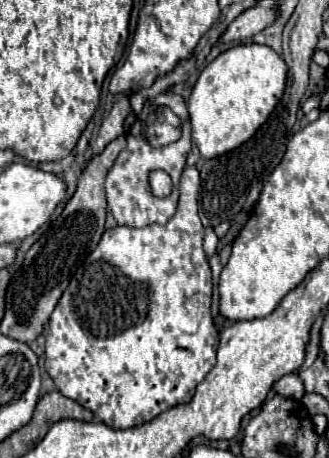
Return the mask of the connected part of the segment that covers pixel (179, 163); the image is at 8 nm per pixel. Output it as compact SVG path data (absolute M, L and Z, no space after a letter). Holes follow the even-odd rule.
M163 92L155 98L157 106L169 106L177 118L181 120L181 138L169 146L159 146L153 148L141 134L143 123L137 119L131 126L131 130L127 132L127 146L125 150L119 152L113 168L107 174L107 206L111 210L111 214L115 216L115 220L121 226L133 226L133 228L143 228L149 224L167 224L167 220L177 212L177 200L179 200L179 178L181 172L185 168L185 158L191 150L191 124L189 124L189 112L185 106L185 100L179 94L173 92ZM151 170L165 170L171 180L173 180L173 192L167 198L155 198L149 192L149 184L147 184L147 176Z

